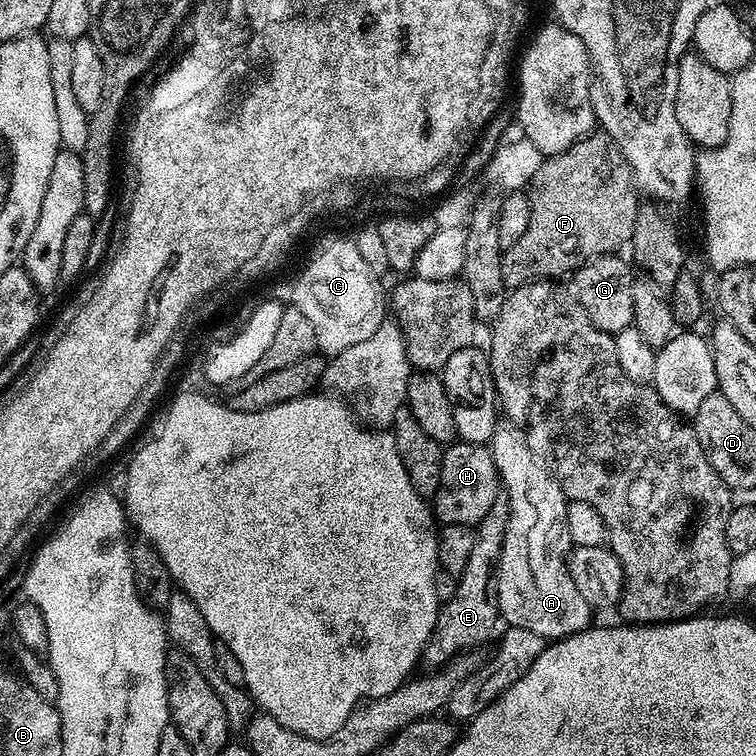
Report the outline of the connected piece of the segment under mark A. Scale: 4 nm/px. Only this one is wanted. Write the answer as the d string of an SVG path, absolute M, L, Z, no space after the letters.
M497 427L490 441L492 457L508 501L508 525L496 570L500 615L505 625L534 630L534 634L538 634L545 642L563 640L565 636L588 631L594 615L592 605L582 598L582 594L578 594L578 586L574 586L574 578L568 569L567 559L574 547L566 526L568 500L548 464L541 456L534 454L525 433L519 427L508 427L512 428Z

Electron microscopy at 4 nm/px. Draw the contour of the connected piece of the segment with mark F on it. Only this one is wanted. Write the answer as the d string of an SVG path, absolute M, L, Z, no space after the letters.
M593 130L587 136L583 136L581 140L575 140L566 150L547 157L542 162L542 166L538 166L532 183L526 189L526 195L530 202L530 223L526 225L526 231L523 232L522 238L518 238L518 242L514 242L514 246L503 249L503 256L501 258L502 282L504 283L505 289L508 290L519 288L522 284L527 284L541 278L560 278L556 276L562 275L563 272L565 274L571 274L577 268L581 268L582 265L588 263L589 260L593 260L596 256L606 256L615 253L617 250L620 250L623 244L625 247L631 241L632 235L634 234L634 218L638 214L642 203L641 197L638 195L636 179L632 173L630 162L626 162L622 150L618 150L614 138L607 136L603 130Z

